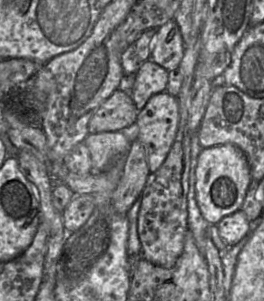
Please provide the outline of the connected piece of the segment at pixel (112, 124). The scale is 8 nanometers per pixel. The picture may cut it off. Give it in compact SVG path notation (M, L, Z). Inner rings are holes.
M116 89L104 100L88 123L89 133L128 131L131 141L136 137L135 122L138 109L127 89Z

